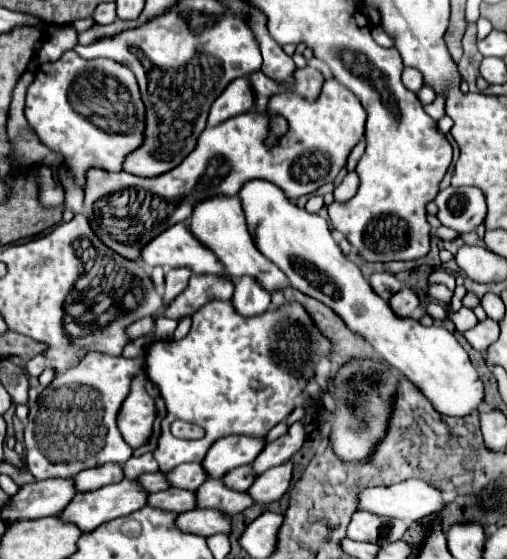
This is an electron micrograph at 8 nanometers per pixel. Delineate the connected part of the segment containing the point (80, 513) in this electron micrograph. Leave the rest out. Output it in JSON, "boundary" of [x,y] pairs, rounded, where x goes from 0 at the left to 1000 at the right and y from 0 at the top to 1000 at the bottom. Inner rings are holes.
{"boundary":[[[243,857],[235,864],[207,868],[207,871],[191,875],[191,878],[152,882],[148,893],[128,907],[120,925],[128,932],[148,936],[164,953],[176,953],[176,950],[191,946],[207,932],[219,932],[219,928],[231,928],[231,925],[247,925],[247,921],[254,921],[262,914],[282,911],[290,903],[290,889],[294,889],[294,882],[286,882],[286,875],[278,875],[278,868],[270,868],[270,857],[266,860]]]}

